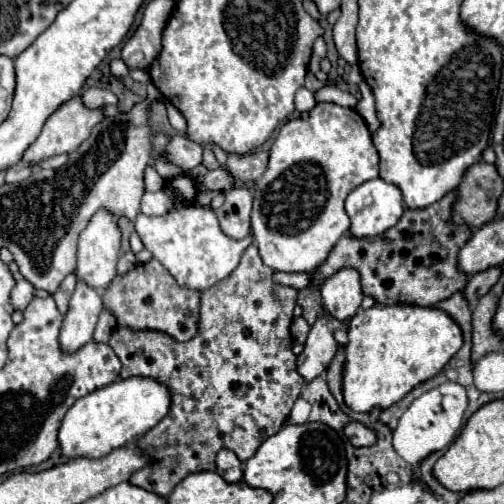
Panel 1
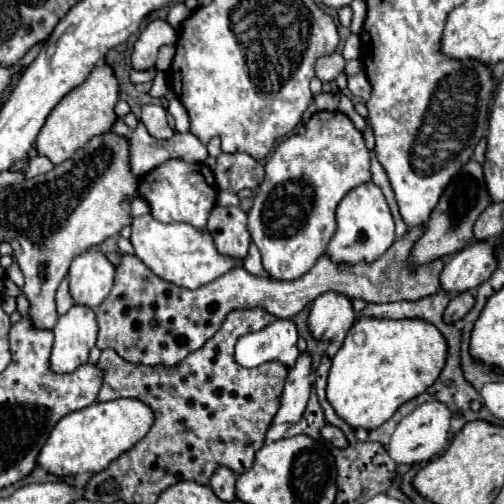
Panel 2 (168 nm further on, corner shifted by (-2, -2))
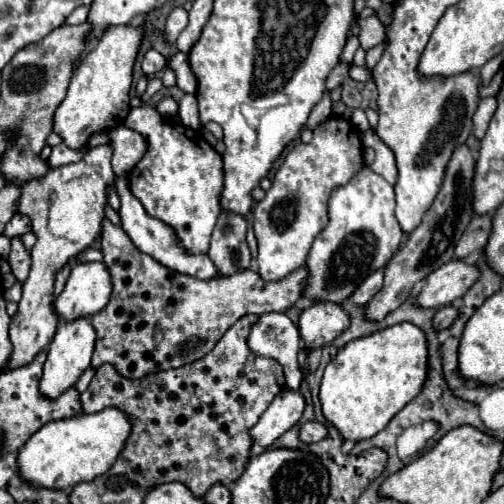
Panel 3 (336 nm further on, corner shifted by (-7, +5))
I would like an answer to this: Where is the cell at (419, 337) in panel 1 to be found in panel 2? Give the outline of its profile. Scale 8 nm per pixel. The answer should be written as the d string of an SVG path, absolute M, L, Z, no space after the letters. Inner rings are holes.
M364 317L348 331L344 345L332 359L332 367L328 373L326 383L326 399L334 407L336 415L344 419L352 429L366 429L372 431L380 427L384 421L388 421L400 405L414 399L422 391L426 391L440 375L444 363L446 363L446 341L440 335L440 331L422 319L370 319Z

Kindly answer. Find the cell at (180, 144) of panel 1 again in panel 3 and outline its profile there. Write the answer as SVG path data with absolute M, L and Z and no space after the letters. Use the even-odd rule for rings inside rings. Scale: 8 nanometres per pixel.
M127 126L111 128L111 142L113 142L113 168L117 176L127 176L131 168L145 156L147 140Z

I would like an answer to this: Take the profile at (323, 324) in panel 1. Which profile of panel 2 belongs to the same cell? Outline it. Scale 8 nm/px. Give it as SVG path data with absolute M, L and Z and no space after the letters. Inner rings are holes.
M302 353L300 359L296 361L296 367L288 369L286 385L282 391L282 403L278 407L278 415L274 415L272 425L294 425L300 421L308 397L310 397L310 387L312 387L312 367L310 367L310 355Z

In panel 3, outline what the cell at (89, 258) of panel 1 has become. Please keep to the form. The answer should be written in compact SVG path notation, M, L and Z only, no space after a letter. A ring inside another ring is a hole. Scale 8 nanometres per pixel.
M79 262L65 284L65 290L55 298L55 312L61 320L75 320L79 316L91 316L105 308L111 296L111 274L103 262Z

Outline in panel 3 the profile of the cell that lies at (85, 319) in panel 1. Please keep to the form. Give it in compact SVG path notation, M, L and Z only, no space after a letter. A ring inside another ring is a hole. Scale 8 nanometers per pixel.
M75 318L71 322L61 322L55 338L51 340L49 348L47 348L47 362L43 366L43 378L41 378L41 392L47 398L57 398L59 394L63 394L67 388L71 388L79 376L89 368L91 364L91 356L93 356L93 348L95 348L95 328L91 324L89 318Z

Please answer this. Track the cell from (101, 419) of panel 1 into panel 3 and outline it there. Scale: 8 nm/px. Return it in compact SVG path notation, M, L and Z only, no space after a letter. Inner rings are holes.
M105 408L95 414L79 412L73 418L53 420L39 428L19 452L19 472L35 488L69 490L79 482L93 480L111 468L123 444L131 436L133 420L119 408Z

